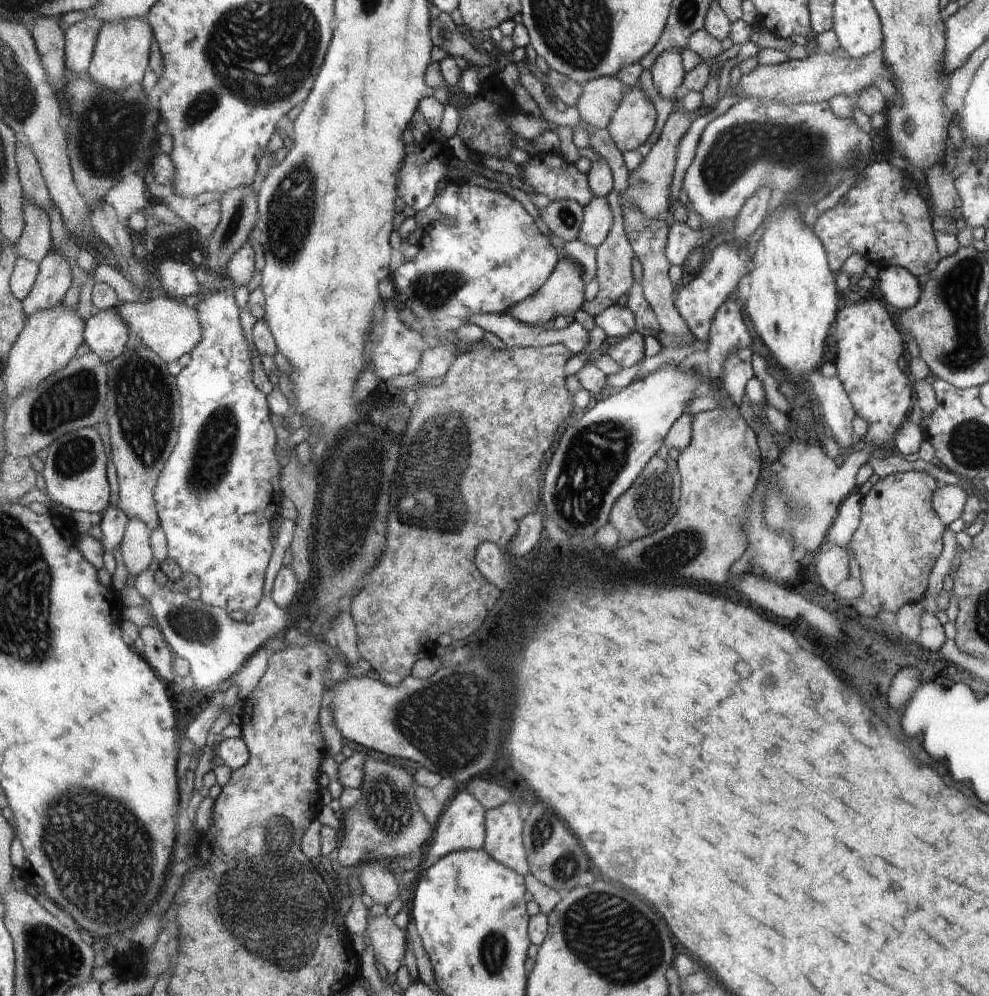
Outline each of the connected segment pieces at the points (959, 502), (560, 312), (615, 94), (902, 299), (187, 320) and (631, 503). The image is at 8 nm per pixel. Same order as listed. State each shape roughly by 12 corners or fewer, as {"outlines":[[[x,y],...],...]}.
{"outlines":[[[940,483],[932,506],[948,527],[963,515],[969,495]],[[560,259],[544,286],[506,314],[530,326],[585,301],[578,263]],[[616,77],[584,83],[581,120],[607,128],[630,87]],[[882,267],[876,279],[894,310],[913,307],[918,279],[902,267]],[[193,301],[117,308],[129,334],[166,363],[201,341]],[[654,455],[613,504],[619,538],[662,530],[676,514],[681,478]]]}

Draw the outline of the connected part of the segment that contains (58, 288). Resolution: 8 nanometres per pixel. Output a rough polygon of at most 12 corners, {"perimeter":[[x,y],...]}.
{"perimeter":[[64,257],[39,262],[35,286],[21,302],[30,318],[62,302],[71,286]]}

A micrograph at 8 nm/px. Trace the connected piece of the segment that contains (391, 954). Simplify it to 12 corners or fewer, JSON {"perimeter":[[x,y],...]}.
{"perimeter":[[386,914],[367,921],[377,962],[396,973],[408,934]]}

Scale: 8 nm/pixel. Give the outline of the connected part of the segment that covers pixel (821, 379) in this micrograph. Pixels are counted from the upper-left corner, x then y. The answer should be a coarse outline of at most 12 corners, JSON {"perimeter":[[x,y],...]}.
{"perimeter":[[820,370],[807,388],[818,396],[824,422],[840,448],[860,445],[855,412],[840,379]]}

